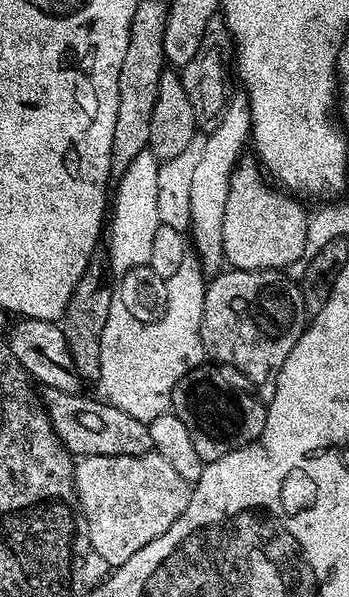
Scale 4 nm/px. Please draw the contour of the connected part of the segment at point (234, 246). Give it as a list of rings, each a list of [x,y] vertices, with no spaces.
[[[238,162],[230,177],[230,197],[226,197],[226,217],[222,225],[224,258],[237,271],[287,269],[298,261],[306,247],[310,211],[300,204],[303,202],[299,198],[275,186],[268,187],[265,172],[253,163]]]

